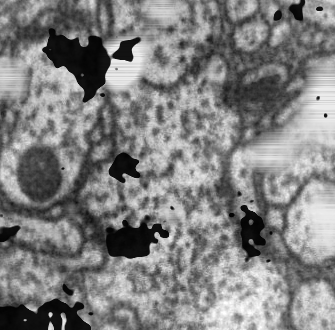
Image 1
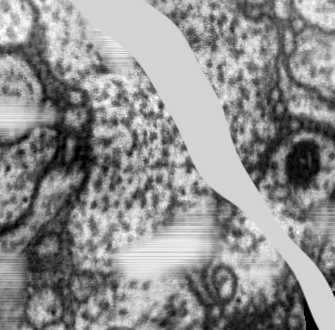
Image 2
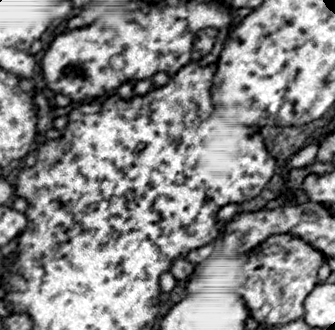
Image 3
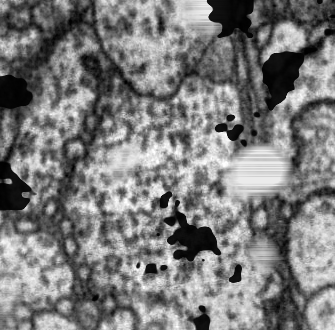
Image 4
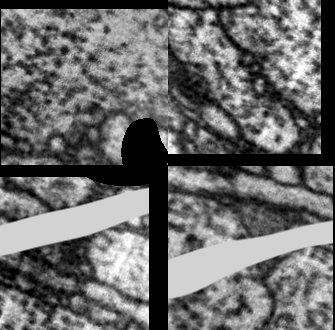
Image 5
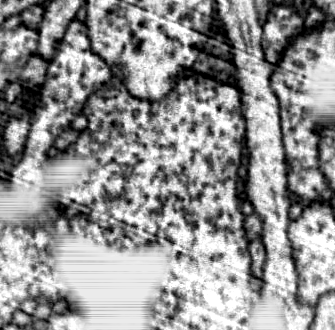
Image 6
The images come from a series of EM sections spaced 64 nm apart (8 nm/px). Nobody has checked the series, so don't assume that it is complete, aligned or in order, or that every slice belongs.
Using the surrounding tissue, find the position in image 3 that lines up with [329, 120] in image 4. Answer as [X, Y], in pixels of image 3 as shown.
[301, 266]

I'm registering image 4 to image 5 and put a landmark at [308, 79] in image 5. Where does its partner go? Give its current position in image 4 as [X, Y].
[97, 187]

